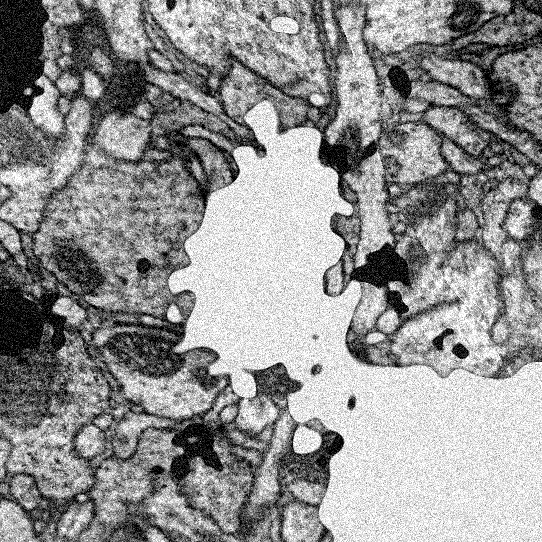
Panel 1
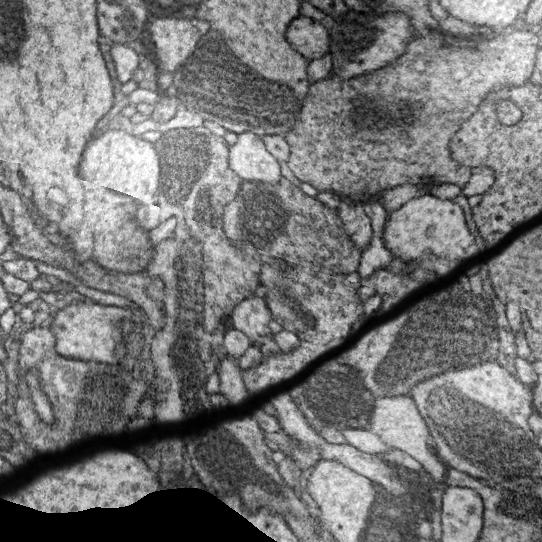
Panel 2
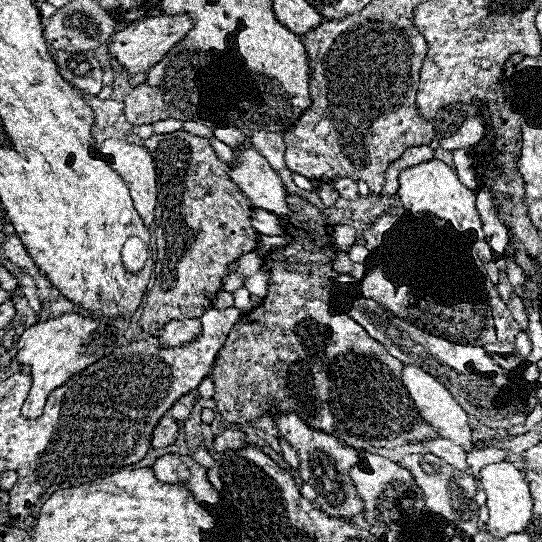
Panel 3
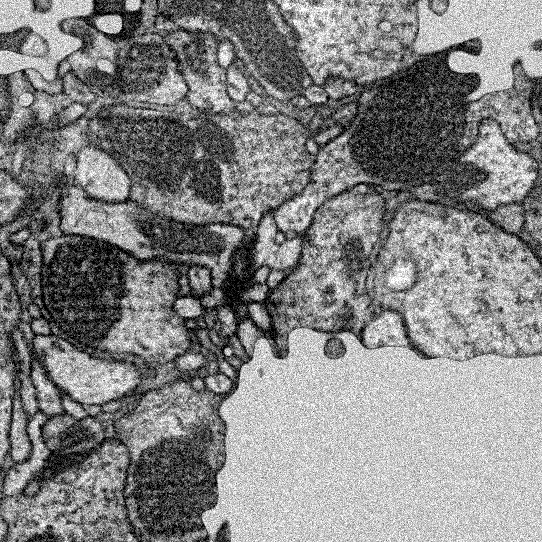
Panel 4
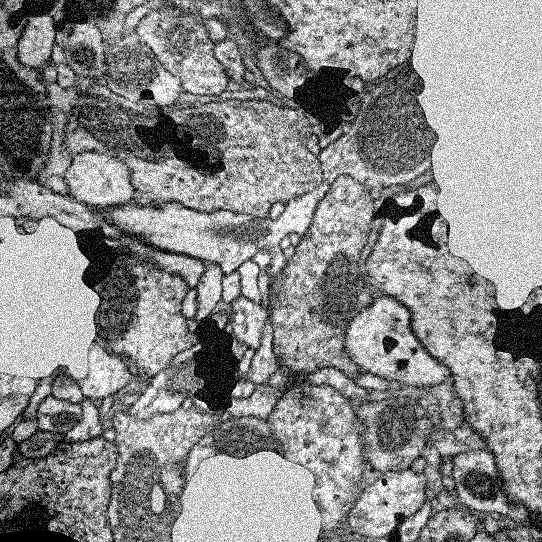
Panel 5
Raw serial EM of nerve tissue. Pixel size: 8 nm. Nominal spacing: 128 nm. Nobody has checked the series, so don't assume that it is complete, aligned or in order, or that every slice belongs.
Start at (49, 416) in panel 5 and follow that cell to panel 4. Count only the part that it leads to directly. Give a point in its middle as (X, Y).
(64, 434)

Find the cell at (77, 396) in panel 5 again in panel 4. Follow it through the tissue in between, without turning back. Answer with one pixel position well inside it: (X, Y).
(48, 396)

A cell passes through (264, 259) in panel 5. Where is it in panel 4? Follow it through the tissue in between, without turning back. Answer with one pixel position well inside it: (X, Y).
(265, 251)

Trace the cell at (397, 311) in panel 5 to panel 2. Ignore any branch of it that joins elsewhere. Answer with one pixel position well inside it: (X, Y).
(110, 160)

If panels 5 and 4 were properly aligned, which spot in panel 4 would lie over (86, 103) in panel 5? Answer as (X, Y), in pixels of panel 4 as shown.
(91, 110)

